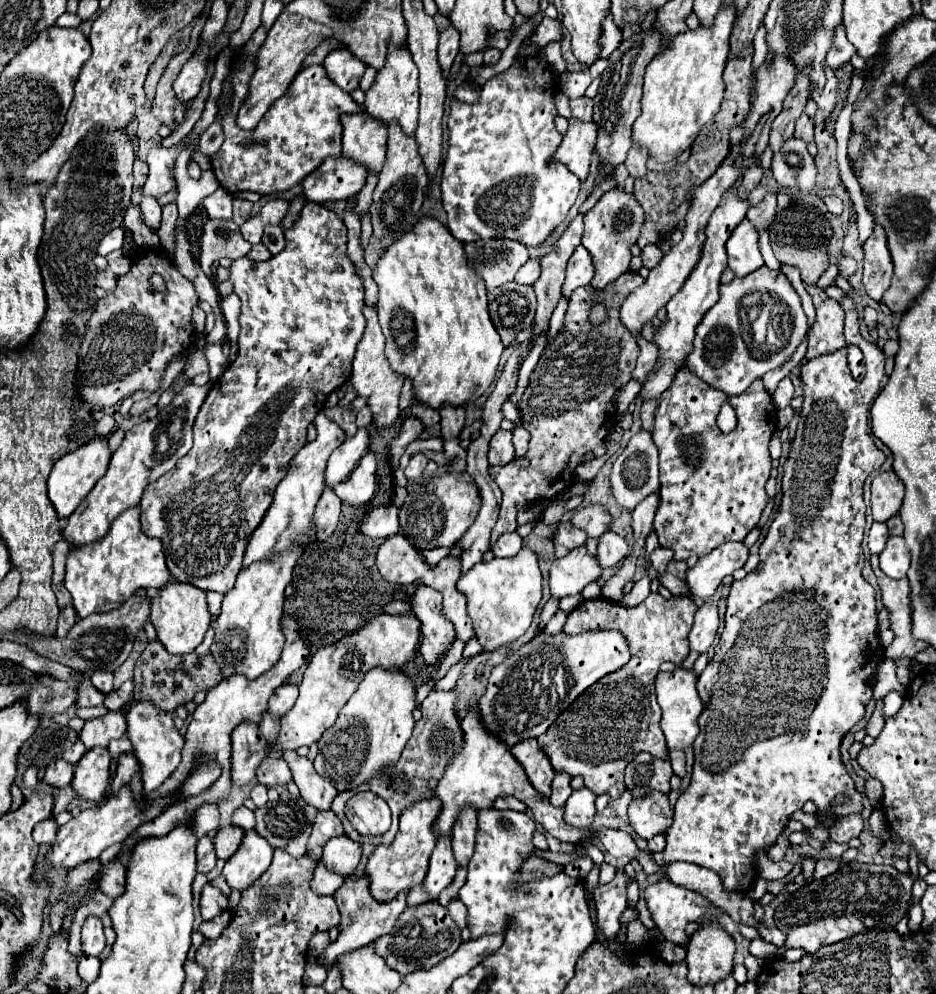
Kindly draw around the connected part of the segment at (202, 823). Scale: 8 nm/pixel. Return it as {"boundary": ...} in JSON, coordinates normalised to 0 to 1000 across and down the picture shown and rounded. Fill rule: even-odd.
{"boundary":[[[216,808],[207,818],[207,826],[209,826],[207,836],[212,836],[212,842],[218,842],[224,836],[231,836],[233,828],[235,828],[233,810],[231,808]]]}

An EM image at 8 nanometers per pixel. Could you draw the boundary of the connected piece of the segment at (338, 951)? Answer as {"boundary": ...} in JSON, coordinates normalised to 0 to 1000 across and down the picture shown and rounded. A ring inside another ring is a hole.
{"boundary":[[[387,880],[387,882],[370,882],[365,892],[357,898],[357,904],[359,904],[359,910],[365,919],[365,929],[363,929],[363,941],[357,949],[353,949],[348,953],[348,957],[342,961],[344,969],[348,973],[357,971],[359,965],[368,959],[374,959],[378,955],[385,955],[397,947],[402,947],[404,943],[408,943],[410,939],[417,939],[417,935],[421,933],[425,921],[434,914],[434,902],[436,902],[438,894],[434,894],[434,898],[427,898],[425,902],[421,902],[421,906],[415,906],[412,910],[408,910],[406,906],[400,906],[400,902],[395,900],[395,892],[393,892],[393,882]]]}

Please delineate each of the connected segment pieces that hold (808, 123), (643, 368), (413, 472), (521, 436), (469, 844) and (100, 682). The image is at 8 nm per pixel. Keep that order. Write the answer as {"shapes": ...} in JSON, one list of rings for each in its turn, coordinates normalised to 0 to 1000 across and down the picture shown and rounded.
{"shapes":[[[[861,110],[857,112],[855,120],[850,122],[850,132],[848,132],[848,138],[865,144],[870,140],[870,122],[865,116],[861,116]]],[[[678,340],[684,351],[684,356],[679,363],[679,368],[675,374],[675,380],[684,386],[690,381],[690,377],[697,372],[703,359],[703,349],[699,345],[688,340]]],[[[444,456],[444,458],[440,458],[436,470],[432,472],[434,482],[447,482],[447,480],[451,478],[451,474],[453,474],[455,468],[457,468],[457,462],[455,462],[453,456]]],[[[553,428],[549,432],[549,452],[551,452],[551,460],[560,460],[564,454],[564,444],[566,444],[566,436]]],[[[498,814],[498,818],[489,822],[489,830],[485,830],[485,838],[483,838],[483,854],[489,870],[500,870],[506,858],[509,834],[511,834],[509,814]]],[[[98,677],[98,687],[107,697],[120,695],[120,677]]]]}

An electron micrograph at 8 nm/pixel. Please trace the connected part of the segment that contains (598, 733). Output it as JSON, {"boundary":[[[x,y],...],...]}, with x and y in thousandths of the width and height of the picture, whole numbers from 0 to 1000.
{"boundary":[[[694,597],[684,609],[667,611],[652,603],[639,601],[622,605],[607,621],[603,637],[615,639],[622,633],[660,633],[671,641],[675,663],[669,671],[643,681],[622,697],[588,733],[575,741],[592,776],[605,776],[611,782],[622,780],[626,792],[637,800],[650,798],[658,804],[667,798],[667,772],[684,758],[692,756],[712,762],[712,745],[705,733],[707,713],[701,707],[699,683],[709,665],[726,669],[735,659],[735,637],[739,633],[744,609],[735,601],[709,603]]]}

